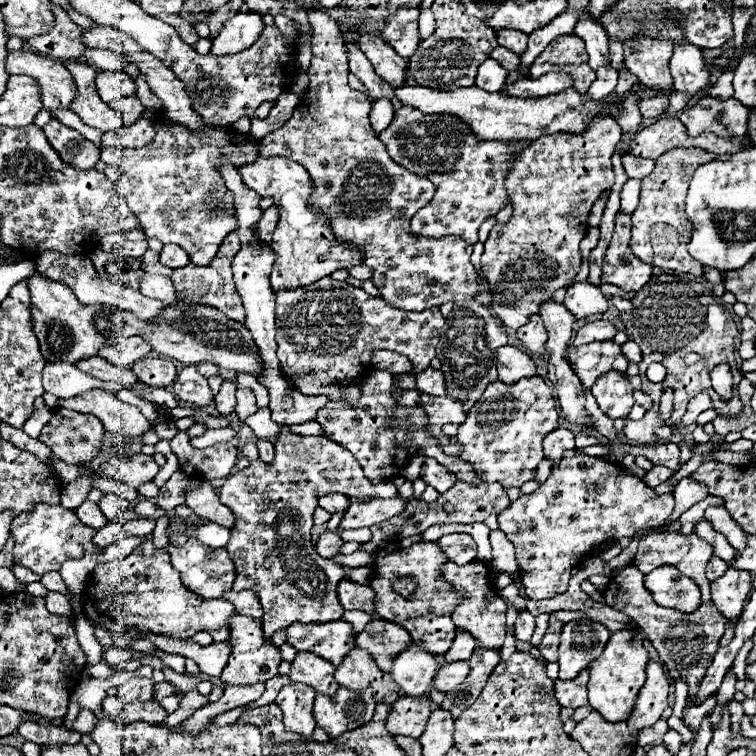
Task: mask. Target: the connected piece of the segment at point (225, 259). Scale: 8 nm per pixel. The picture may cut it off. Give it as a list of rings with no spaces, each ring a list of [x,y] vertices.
[[[232,233],[220,245],[220,251],[216,253],[216,259],[212,259],[212,263],[208,263],[206,267],[196,267],[196,265],[188,263],[188,267],[174,269],[172,271],[172,283],[174,283],[178,299],[188,299],[188,301],[212,305],[212,307],[220,309],[224,315],[228,315],[228,319],[244,323],[242,299],[236,291],[236,285],[234,285],[234,279],[232,279],[232,269],[230,269],[230,263],[232,263],[232,259],[238,251],[240,251],[240,239],[238,239],[236,233]]]

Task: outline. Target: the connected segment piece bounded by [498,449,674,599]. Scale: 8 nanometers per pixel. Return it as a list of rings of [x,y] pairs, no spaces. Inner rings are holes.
[[[572,449],[556,467],[552,467],[550,477],[534,493],[512,501],[498,515],[498,523],[516,547],[516,561],[526,595],[530,599],[550,599],[568,589],[572,569],[578,567],[586,557],[598,553],[598,549],[604,545],[616,543],[620,537],[632,537],[638,529],[664,525],[664,521],[672,515],[672,509],[674,497],[670,493],[656,495],[656,491],[642,479],[628,475],[622,465],[598,457],[588,457],[586,453]]]

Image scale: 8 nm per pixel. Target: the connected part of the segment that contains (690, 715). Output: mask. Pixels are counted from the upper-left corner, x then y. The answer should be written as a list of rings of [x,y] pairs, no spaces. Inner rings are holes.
[[[710,695],[702,705],[692,705],[692,707],[688,707],[688,711],[684,711],[686,715],[682,717],[686,723],[688,723],[688,727],[690,727],[690,731],[692,733],[696,733],[696,727],[700,727],[700,719],[710,711],[710,709],[714,709],[716,707],[716,695]]]

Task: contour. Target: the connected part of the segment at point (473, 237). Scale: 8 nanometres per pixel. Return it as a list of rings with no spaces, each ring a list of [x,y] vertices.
[[[402,105],[394,113],[394,121],[378,137],[386,145],[390,157],[396,163],[400,163],[402,167],[406,167],[408,171],[412,171],[416,175],[428,177],[436,187],[436,195],[430,201],[430,205],[422,207],[412,217],[412,231],[416,235],[436,237],[436,239],[440,239],[444,235],[460,235],[464,241],[468,241],[472,245],[478,241],[480,225],[488,217],[494,217],[504,205],[510,203],[504,181],[512,169],[512,163],[514,163],[512,159],[516,159],[520,155],[520,151],[524,151],[530,143],[530,141],[512,141],[512,143],[480,141],[480,139],[476,139],[472,129],[462,119],[458,119],[454,115],[424,115],[422,111],[408,107],[408,105]]]

